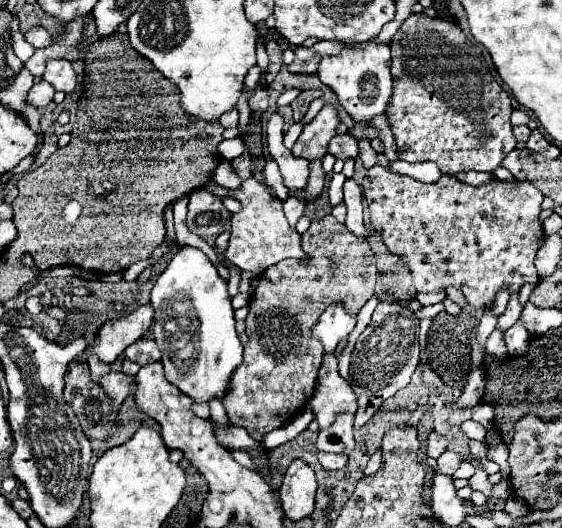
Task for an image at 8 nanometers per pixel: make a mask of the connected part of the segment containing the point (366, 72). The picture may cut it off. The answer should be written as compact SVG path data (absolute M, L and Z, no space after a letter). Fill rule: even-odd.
M371 39L367 43L343 43L341 55L325 55L319 63L319 79L329 85L335 93L339 103L355 121L371 121L375 115L385 111L385 105L391 97L393 79L389 73L391 55L387 43L377 43Z

